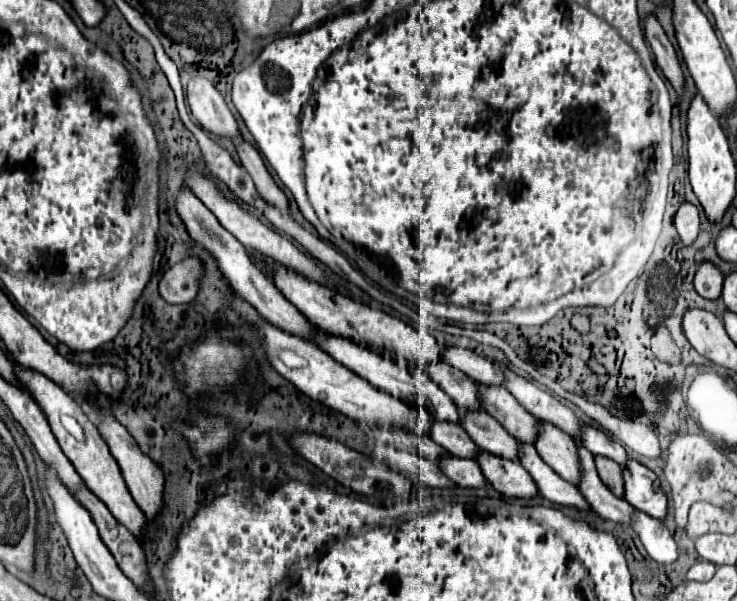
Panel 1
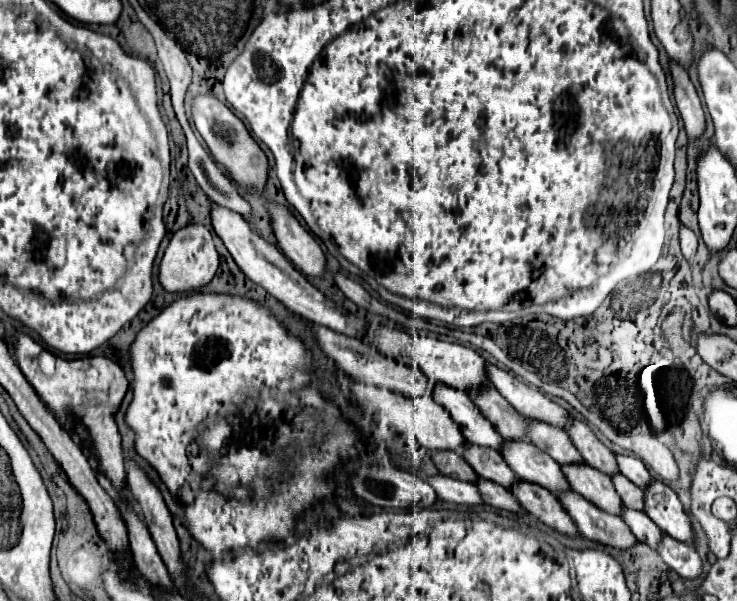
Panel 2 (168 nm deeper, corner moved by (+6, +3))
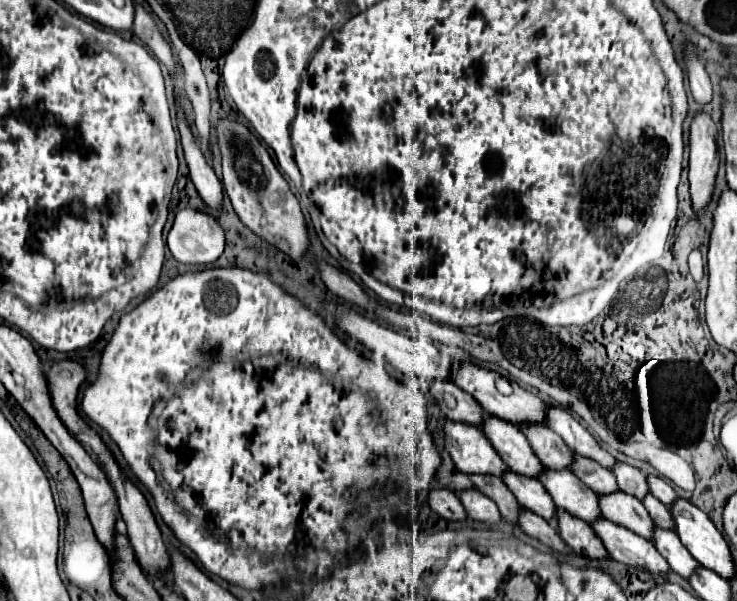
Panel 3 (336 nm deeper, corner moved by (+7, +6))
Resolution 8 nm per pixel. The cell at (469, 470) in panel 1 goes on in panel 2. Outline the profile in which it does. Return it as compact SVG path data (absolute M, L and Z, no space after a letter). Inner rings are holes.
M480 478L474 482L474 486L478 488L482 500L494 508L502 508L502 510L510 510L510 512L522 512L520 504L514 500L514 496L510 494L510 490L506 490L504 486L492 482L492 480L486 480L486 478Z

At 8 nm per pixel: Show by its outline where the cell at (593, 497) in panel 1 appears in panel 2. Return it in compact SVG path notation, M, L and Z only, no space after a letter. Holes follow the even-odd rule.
M622 506L620 518L628 524L628 528L632 530L632 534L634 534L640 542L644 542L644 544L656 548L656 540L660 540L660 528L658 528L644 512L640 512L640 510L630 510L630 508Z

